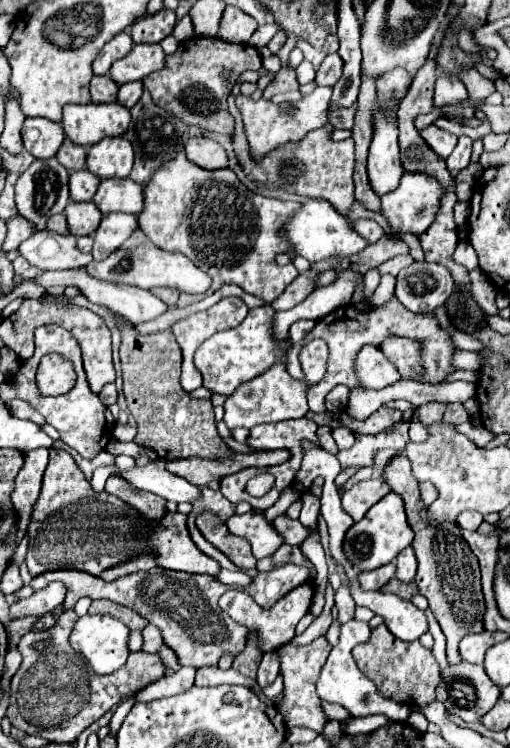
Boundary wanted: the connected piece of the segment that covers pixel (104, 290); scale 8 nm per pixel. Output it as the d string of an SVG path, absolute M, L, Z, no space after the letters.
M56 270L56 272L44 272L42 276L31 279L30 281L42 288L50 288L50 286L78 286L80 292L94 304L106 306L108 310L112 310L114 314L120 314L136 324L140 322L150 322L158 316L162 316L168 310L168 304L164 304L160 298L156 298L150 290L142 290L136 286L124 286L124 284L114 284L114 282L100 282L90 278L84 270Z

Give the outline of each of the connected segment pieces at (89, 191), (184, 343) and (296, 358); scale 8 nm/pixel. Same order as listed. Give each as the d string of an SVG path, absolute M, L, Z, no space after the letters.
M88 170L74 172L70 174L70 198L74 202L88 202L94 198L98 184L100 184L100 178L96 178L92 172Z
M224 298L218 304L214 304L212 308L204 310L204 312L198 312L198 314L192 314L192 316L188 316L188 318L184 318L184 320L180 320L180 322L176 322L172 326L172 332L174 332L176 340L178 340L178 344L182 348L182 356L184 356L184 362L182 362L182 386L186 390L196 390L196 388L202 386L200 372L196 372L196 368L194 368L194 354L196 354L198 346L204 340L208 340L210 336L214 336L216 332L238 326L246 318L246 314L248 314L248 308L244 306L244 302L240 298Z
M292 344L292 350L288 352L288 356L290 356L290 362L288 362L288 374L292 376L292 378L304 378L304 374L302 374L302 368L300 368L300 350L302 350L302 346L300 344Z

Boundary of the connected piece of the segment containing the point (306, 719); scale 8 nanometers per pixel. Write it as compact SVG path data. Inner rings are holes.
M326 636L316 638L308 646L290 646L284 644L278 648L280 656L280 672L284 676L284 700L276 706L280 714L284 714L288 726L306 726L316 732L324 730L324 724L328 722L324 710L322 710L322 700L316 694L316 680L320 674L320 668L324 666L328 654L330 654L330 644Z

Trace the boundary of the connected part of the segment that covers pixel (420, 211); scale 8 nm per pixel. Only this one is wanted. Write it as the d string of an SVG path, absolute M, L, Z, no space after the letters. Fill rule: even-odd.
M404 172L396 190L392 190L392 194L384 194L380 214L388 220L392 230L396 230L400 234L420 236L432 224L432 220L438 212L438 206L440 206L440 198L442 198L442 186L436 182L436 178L432 178L428 174Z

